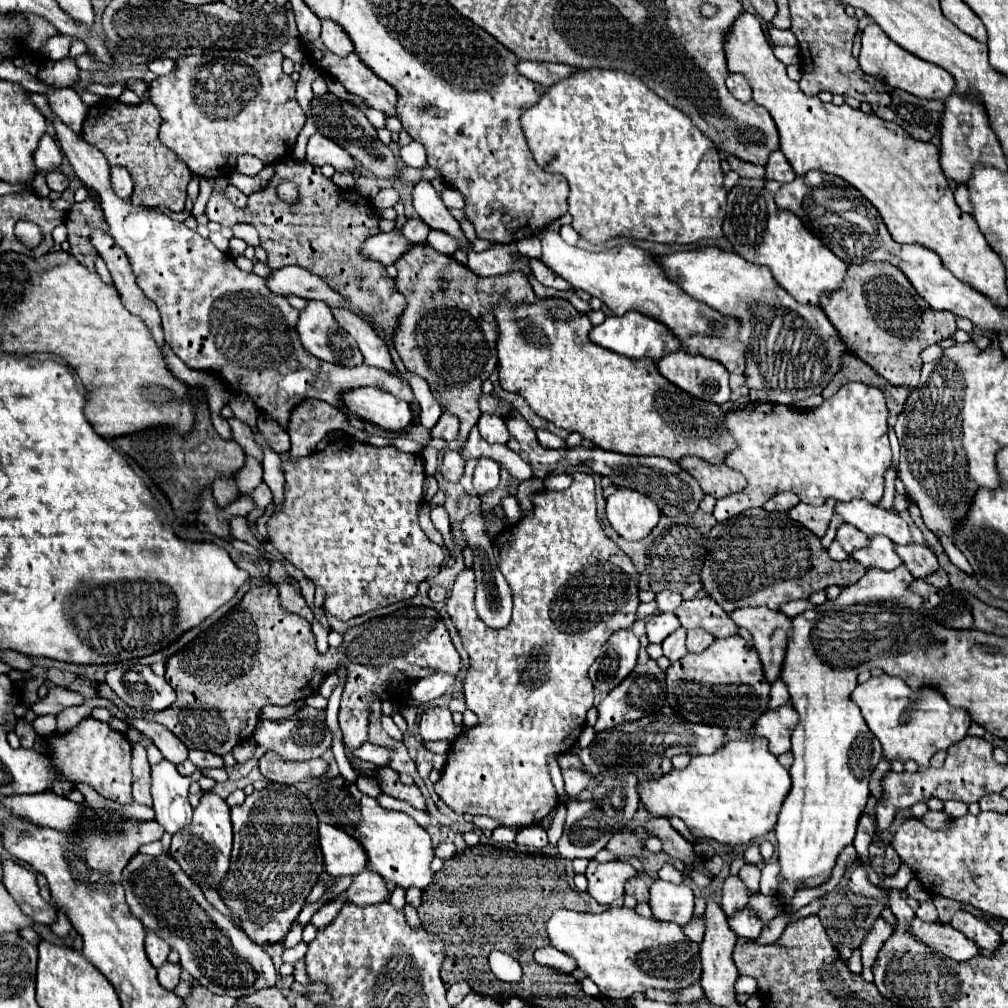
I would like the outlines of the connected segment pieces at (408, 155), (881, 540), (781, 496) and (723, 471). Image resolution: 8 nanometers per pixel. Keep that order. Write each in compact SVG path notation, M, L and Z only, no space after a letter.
M411 141L409 145L401 147L401 159L403 159L403 163L407 167L419 167L419 169L423 169L427 165L425 149L417 141Z
M871 537L869 547L853 551L851 557L861 565L865 565L867 569L875 567L875 569L893 571L901 565L901 557L895 553L895 545L891 543L891 539L885 537Z
M777 493L775 497L771 497L771 499L763 505L763 509L767 509L767 511L779 511L779 513L785 513L785 511L793 509L797 503L799 503L797 495L793 495L793 493Z
M685 457L679 461L679 465L683 469L687 469L701 485L701 489L707 495L713 495L715 499L743 491L747 479L733 471L727 465L709 465L707 461L699 459L699 457Z

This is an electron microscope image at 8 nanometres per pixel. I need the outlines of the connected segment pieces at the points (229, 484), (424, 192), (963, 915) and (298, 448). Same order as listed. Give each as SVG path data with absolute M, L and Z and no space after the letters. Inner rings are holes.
M217 479L213 485L213 499L219 507L227 507L239 497L239 491L235 491L233 479Z
M427 181L415 183L413 207L431 229L437 229L437 231L451 235L459 243L459 247L463 249L463 229L459 227L459 221L443 205L439 193L431 187L431 183L427 183Z
M957 911L953 915L951 925L961 931L967 939L973 939L973 943L977 943L981 949L987 951L995 951L1001 945L1001 935L995 933L993 927L989 927L985 921L973 917L967 911Z
M305 401L305 403L301 403L293 411L293 417L289 421L289 437L291 437L291 451L289 451L289 455L291 455L291 459L301 459L301 457L305 457L309 453L315 453L315 445L321 439L325 439L327 433L337 430L343 430L354 439L374 447L381 448L390 445L390 440L387 438L371 435L364 430L359 430L349 425L347 417L339 409L329 407L329 403L323 403L323 401Z

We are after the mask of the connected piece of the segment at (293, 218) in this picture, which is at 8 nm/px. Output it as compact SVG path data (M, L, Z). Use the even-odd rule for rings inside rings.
M283 159L275 163L275 175L269 185L247 197L243 209L233 207L223 191L227 179L217 179L217 187L207 203L205 215L209 221L215 221L223 227L235 223L249 223L257 229L261 247L267 251L269 269L281 269L287 265L303 267L333 287L339 295L349 299L357 307L367 323L377 323L383 329L383 341L387 347L393 345L393 335L399 327L399 317L405 311L405 297L397 291L395 281L387 275L385 267L373 259L361 255L361 243L367 237L379 233L381 217L371 209L371 201L355 189L341 189L331 179L327 179L319 167L313 167L309 161ZM281 181L295 181L299 185L301 201L299 205L289 205L281 201L275 193L275 187Z

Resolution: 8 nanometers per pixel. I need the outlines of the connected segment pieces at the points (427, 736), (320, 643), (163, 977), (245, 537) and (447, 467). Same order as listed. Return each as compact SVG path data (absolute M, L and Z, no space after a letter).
M429 707L419 719L419 733L424 741L447 741L454 733L449 707Z
M313 621L313 633L315 633L315 639L317 639L317 649L321 653L325 653L329 649L327 645L327 635L329 635L329 629L323 627L319 621Z
M165 963L165 965L159 969L159 983L161 983L165 989L173 991L173 989L177 987L179 979L181 979L181 967L179 967L179 965Z
M237 517L237 519L231 519L231 535L239 541L245 541L257 549L263 549L263 543L251 533L251 529L247 527L247 519L245 517Z
M447 449L445 455L443 455L439 471L441 471L443 479L457 483L461 479L461 475L463 475L463 467L465 467L465 461L463 461L461 453L453 451L453 449Z

